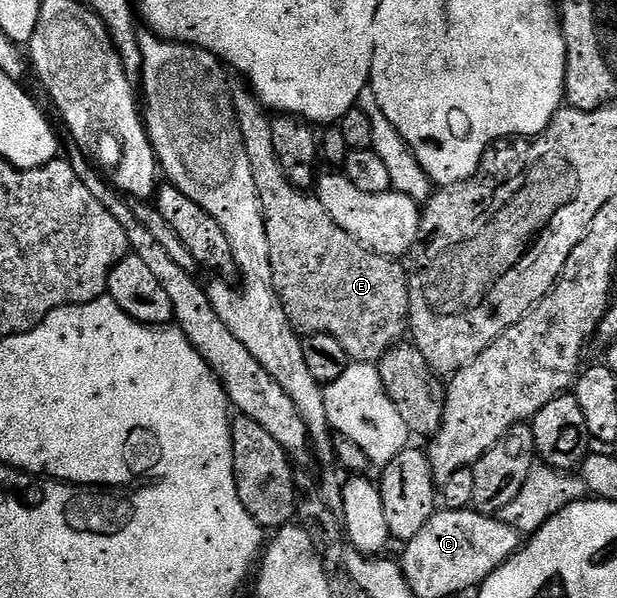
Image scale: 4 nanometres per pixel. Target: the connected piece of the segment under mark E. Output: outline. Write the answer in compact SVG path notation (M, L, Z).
M233 84L230 92L232 94L232 106L234 107L234 115L238 119L238 127L242 131L242 143L246 143L246 155L250 159L250 172L254 175L254 187L258 191L258 199L260 200L260 210L264 216L266 223L266 239L270 243L270 267L272 268L272 288L276 291L282 307L286 311L286 315L290 319L293 329L301 334L321 333L322 335L330 335L334 339L338 339L338 343L342 343L342 347L346 351L346 355L356 363L379 363L384 354L384 350L391 344L397 344L400 337L392 333L392 329L396 329L402 325L402 283L407 282L409 270L400 266L401 262L394 257L383 257L377 253L370 252L366 247L362 247L353 237L346 235L346 231L342 231L342 227L338 227L334 223L334 219L330 219L330 215L326 215L326 207L322 207L315 195L309 195L303 189L296 189L286 179L286 175L282 175L282 167L278 163L278 155L274 151L274 142L270 127L272 126L272 117L269 110L265 109L260 98L252 92L247 84Z

